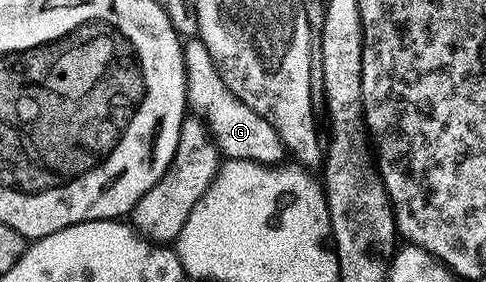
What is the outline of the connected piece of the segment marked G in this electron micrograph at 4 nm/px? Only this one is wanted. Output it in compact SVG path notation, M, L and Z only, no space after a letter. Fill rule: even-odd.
M198 36L189 37L185 42L188 43L183 43L182 49L188 97L186 106L199 121L207 126L208 133L212 135L212 141L216 143L217 151L228 160L237 158L265 164L283 163L286 149L278 132L264 116L254 112L249 105L234 96L234 92L230 92L214 64L214 56L210 56L210 48L206 48L206 44Z

